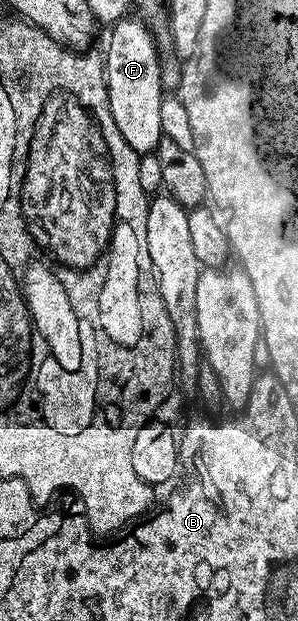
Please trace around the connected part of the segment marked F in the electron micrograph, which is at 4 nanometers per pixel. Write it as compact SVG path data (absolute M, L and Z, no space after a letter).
M126 16L111 27L108 50L104 52L109 119L137 153L149 155L163 138L160 124L160 106L164 97L163 67L154 36L141 19L134 18Z

